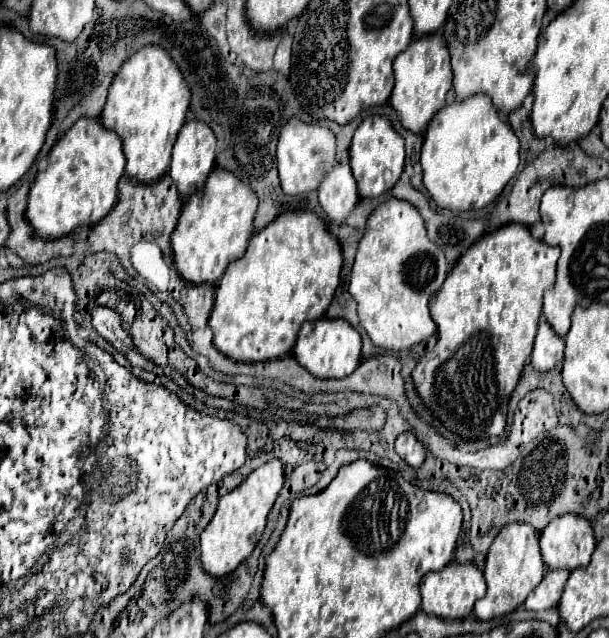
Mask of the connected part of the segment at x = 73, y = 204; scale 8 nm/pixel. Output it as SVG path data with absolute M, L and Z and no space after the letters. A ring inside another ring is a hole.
M81 119L55 143L51 153L47 155L47 167L37 173L35 183L29 191L25 217L29 219L35 233L45 239L59 239L69 235L77 227L97 225L115 205L117 183L123 171L125 171L125 155L117 133L107 131L99 119Z

